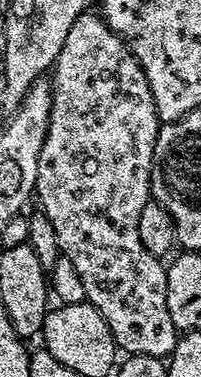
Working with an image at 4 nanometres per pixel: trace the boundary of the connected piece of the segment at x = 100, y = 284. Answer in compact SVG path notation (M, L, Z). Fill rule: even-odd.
M103 21L97 23L98 30L81 30L81 25L76 24L68 32L67 42L63 50L59 52L57 62L52 67L52 89L54 103L50 108L50 128L46 133L44 148L40 150L38 161L38 185L36 198L42 201L41 213L45 214L52 222L56 230L56 239L59 241L61 253L75 265L79 273L86 301L94 306L104 316L104 320L110 329L110 335L114 337L114 345L119 351L126 350L127 355L139 354L140 356L152 356L153 358L165 359L170 355L178 339L179 331L174 329L172 316L168 316L168 288L166 287L166 266L163 259L152 256L144 244L140 244L140 212L144 212L146 203L151 201L152 191L150 188L150 173L154 170L154 145L158 139L160 119L156 112L156 104L152 96L152 88L136 60L136 56L126 46L126 42L108 24Z

